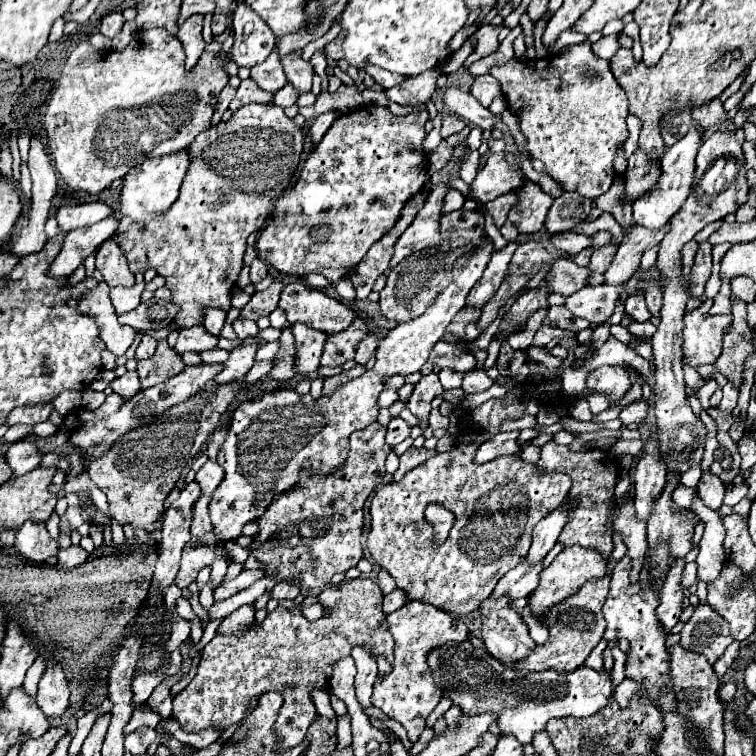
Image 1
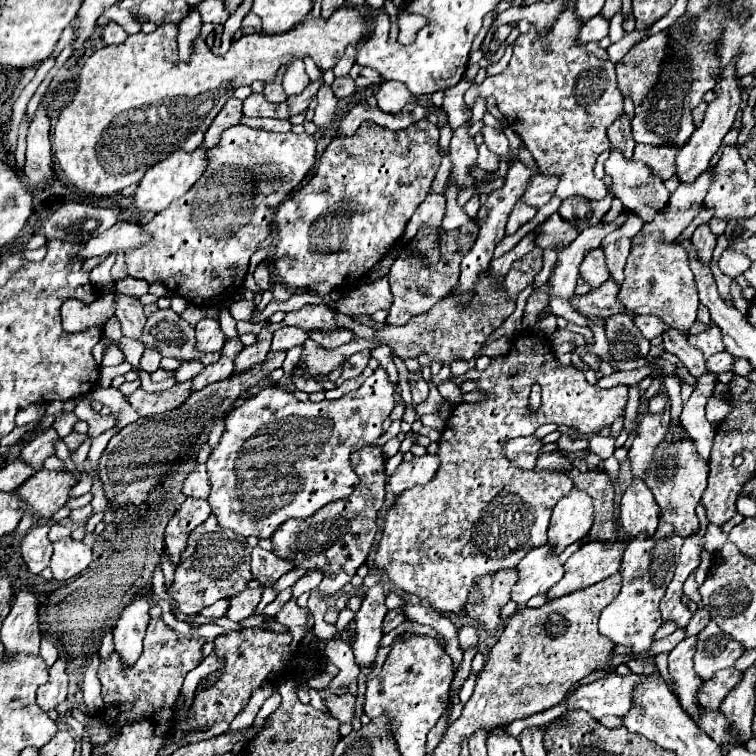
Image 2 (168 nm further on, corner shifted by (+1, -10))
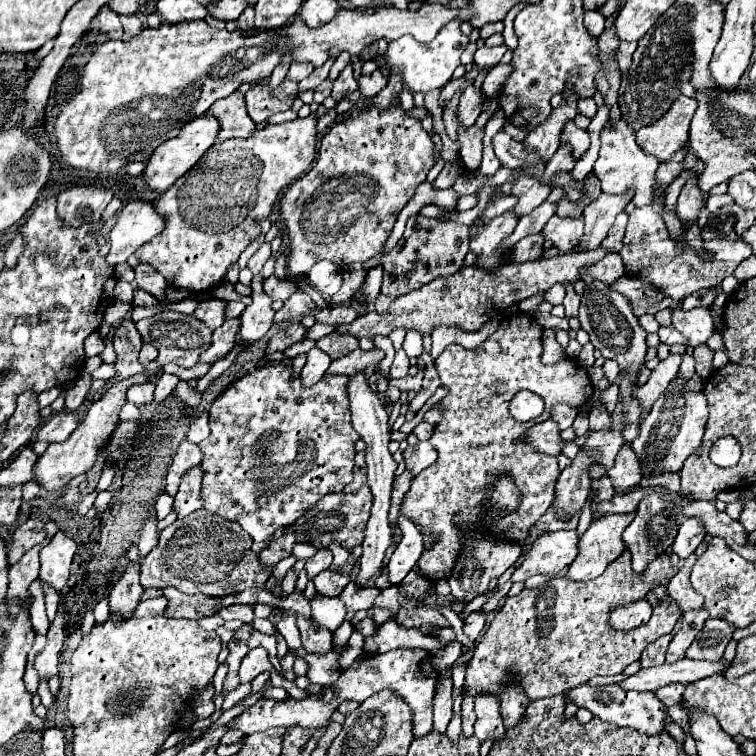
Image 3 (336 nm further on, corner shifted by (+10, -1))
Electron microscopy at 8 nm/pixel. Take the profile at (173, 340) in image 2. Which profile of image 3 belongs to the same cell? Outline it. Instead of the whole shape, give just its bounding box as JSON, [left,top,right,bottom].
[136,311,212,367]

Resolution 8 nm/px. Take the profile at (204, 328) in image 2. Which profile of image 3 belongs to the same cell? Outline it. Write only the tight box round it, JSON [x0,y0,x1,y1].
[194,297,226,331]

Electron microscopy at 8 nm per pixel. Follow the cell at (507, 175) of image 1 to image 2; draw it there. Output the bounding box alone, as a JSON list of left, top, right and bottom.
[523,174,559,208]

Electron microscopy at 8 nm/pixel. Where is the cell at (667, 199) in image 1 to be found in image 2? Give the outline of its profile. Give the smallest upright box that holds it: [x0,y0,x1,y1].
[677,64,743,184]

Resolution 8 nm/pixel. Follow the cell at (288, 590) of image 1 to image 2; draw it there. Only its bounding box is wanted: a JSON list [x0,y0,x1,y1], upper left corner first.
[293,568,323,598]

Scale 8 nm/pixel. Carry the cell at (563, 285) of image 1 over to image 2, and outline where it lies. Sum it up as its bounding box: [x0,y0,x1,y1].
[573,280,635,318]

